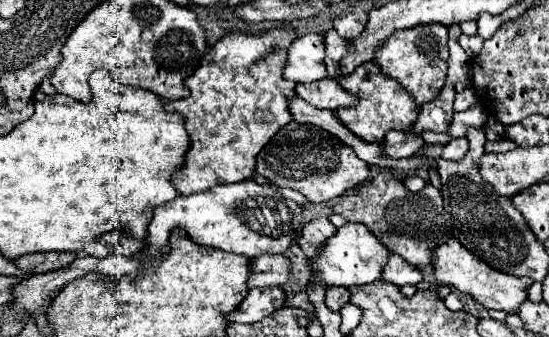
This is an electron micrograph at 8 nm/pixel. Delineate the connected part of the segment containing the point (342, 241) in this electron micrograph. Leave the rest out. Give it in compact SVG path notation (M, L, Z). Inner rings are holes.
M344 224L338 228L338 232L324 244L322 252L312 260L312 266L318 268L318 280L326 286L356 286L356 284L368 284L372 280L378 280L382 276L384 264L388 262L388 248L364 228L364 224Z

